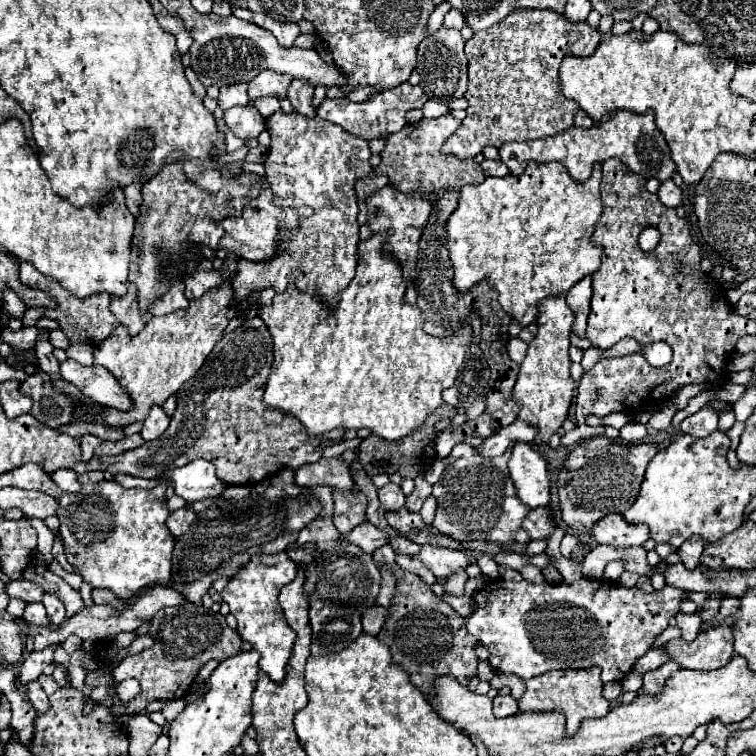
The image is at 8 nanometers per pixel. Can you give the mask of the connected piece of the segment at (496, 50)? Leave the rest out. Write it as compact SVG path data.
M522 9L512 11L506 19L496 23L494 27L474 33L470 41L466 41L466 57L468 57L468 109L462 125L448 137L442 145L444 155L454 155L458 159L472 159L482 153L484 147L502 147L512 141L528 141L542 139L550 135L558 135L574 125L574 115L580 109L578 103L566 99L560 89L558 69L566 55L586 57L596 51L600 43L600 33L586 23L570 23L564 15L554 11L540 9Z

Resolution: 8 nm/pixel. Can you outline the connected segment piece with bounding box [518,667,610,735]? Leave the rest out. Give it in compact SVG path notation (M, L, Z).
M566 669L566 671L548 671L538 679L526 681L526 691L522 695L520 711L560 711L566 717L566 735L576 735L584 719L604 717L610 711L610 703L602 697L600 671L592 669Z

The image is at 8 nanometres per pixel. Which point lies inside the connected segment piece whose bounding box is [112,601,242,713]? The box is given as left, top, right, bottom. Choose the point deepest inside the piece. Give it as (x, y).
(186, 637)

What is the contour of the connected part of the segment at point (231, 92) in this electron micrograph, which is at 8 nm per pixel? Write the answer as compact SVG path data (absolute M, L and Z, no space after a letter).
M238 83L234 87L222 87L220 89L220 97L218 97L218 105L228 111L232 107L238 107L238 105L248 105L250 103L250 97L246 93L246 83Z

